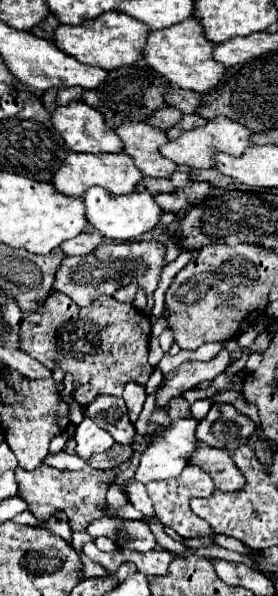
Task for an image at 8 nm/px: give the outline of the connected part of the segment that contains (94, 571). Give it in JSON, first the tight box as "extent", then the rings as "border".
{"extent":[79,554,106,579],"border":[[[82,554],[79,556],[79,558],[83,564],[83,579],[104,577],[104,575],[106,575],[106,571],[104,571],[104,569],[102,569],[98,563],[95,563],[86,557],[86,555]]]}

